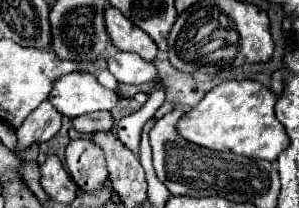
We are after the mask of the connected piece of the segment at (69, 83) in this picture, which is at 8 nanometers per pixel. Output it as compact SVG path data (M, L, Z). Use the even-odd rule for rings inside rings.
M68 73L60 77L50 97L52 105L70 119L94 111L110 111L118 101L118 95L102 87L90 73Z

